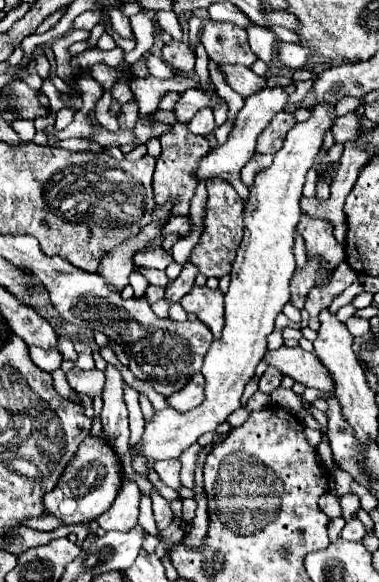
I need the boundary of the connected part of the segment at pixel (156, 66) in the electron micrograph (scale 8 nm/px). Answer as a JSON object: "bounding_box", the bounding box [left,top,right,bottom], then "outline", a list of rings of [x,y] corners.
{"bounding_box":[146,55,174,79],"outline":[[[146,55],[146,67],[148,67],[148,71],[154,75],[154,77],[162,77],[162,79],[172,79],[174,75],[172,75],[172,69],[160,59],[160,57],[156,57],[156,55]]]}

